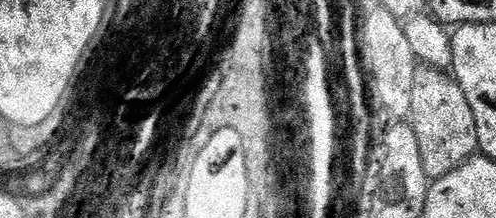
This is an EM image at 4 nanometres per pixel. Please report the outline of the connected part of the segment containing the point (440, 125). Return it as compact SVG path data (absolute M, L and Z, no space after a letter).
M418 68L415 87L411 90L411 111L408 115L419 139L419 155L423 155L423 171L435 182L443 175L451 175L463 163L478 156L475 115L471 115L471 103L459 87L456 77L443 69Z

